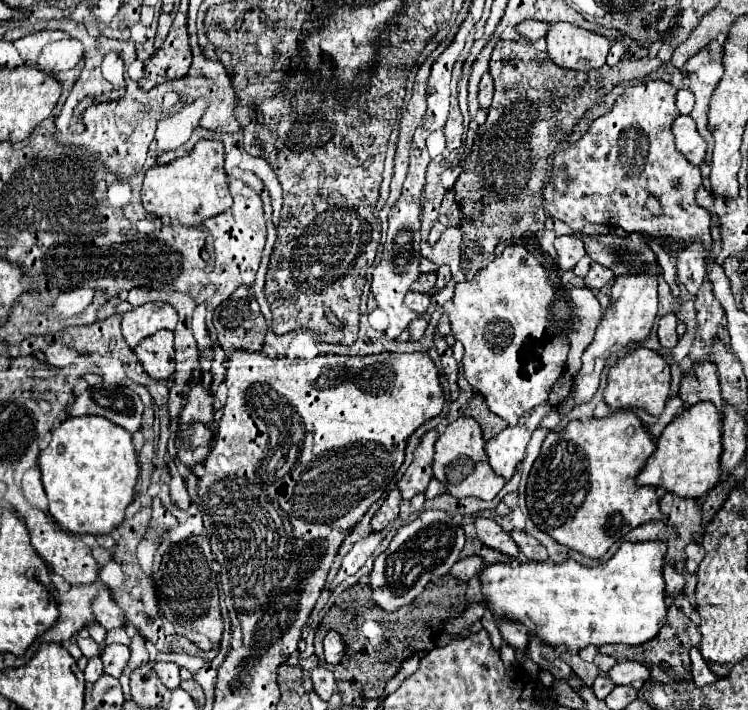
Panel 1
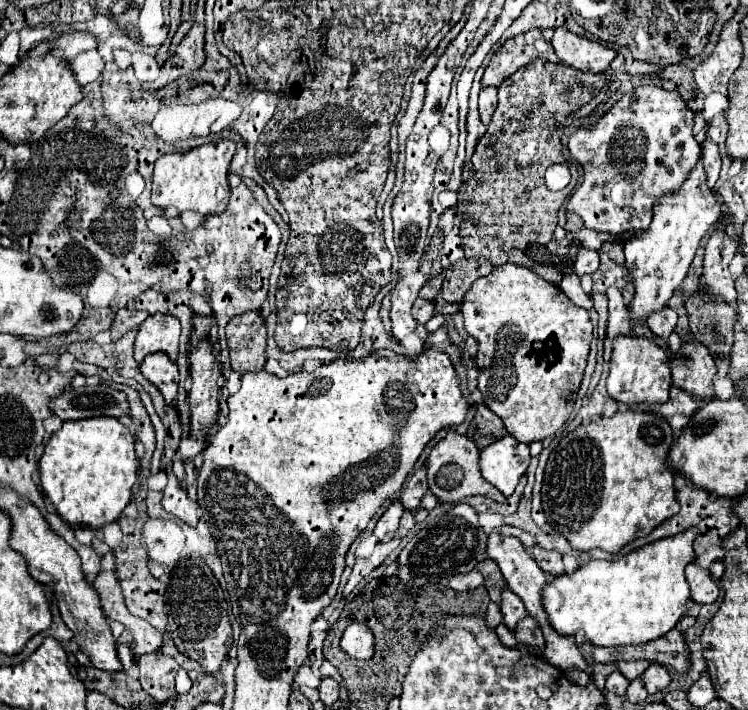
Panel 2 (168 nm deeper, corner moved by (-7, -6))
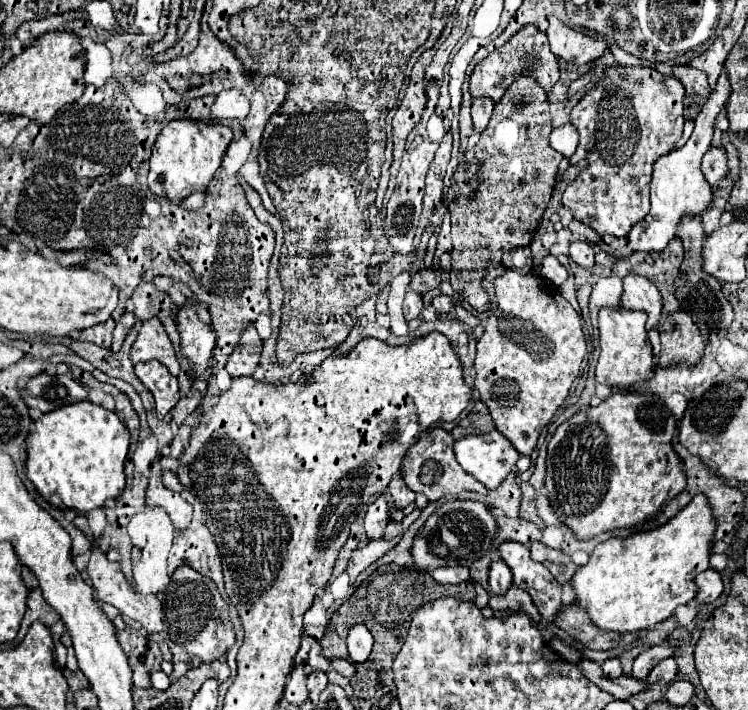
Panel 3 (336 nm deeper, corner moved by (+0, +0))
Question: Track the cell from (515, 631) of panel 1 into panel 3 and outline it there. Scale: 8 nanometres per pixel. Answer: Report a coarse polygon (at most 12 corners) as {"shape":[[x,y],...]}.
{"shape":[[502,558],[492,560],[488,584],[494,594],[504,594],[512,572]]}

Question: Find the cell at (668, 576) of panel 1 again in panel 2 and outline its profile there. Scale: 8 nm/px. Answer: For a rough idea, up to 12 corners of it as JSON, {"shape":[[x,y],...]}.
{"shape":[[685,568],[691,600],[715,602],[719,586],[705,568]]}

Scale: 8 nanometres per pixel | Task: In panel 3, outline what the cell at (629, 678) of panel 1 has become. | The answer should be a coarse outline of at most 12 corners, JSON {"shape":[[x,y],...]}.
{"shape":[[666,658],[648,674],[650,684],[670,684],[678,672],[676,660]]}

